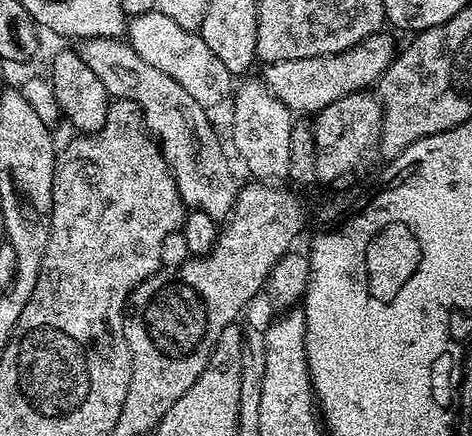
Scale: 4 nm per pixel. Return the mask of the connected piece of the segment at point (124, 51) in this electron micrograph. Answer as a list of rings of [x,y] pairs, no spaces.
[[[126,39],[84,40],[77,51],[85,66],[89,66],[89,70],[93,70],[93,74],[97,74],[97,79],[105,85],[108,96],[137,102],[143,123],[157,141],[186,207],[204,211],[216,222],[226,221],[241,184],[235,181],[227,152],[207,117],[210,116],[208,109],[203,108],[197,98],[191,97],[181,82],[173,82],[165,70],[149,66],[149,62],[145,62],[145,58],[141,58]]]

